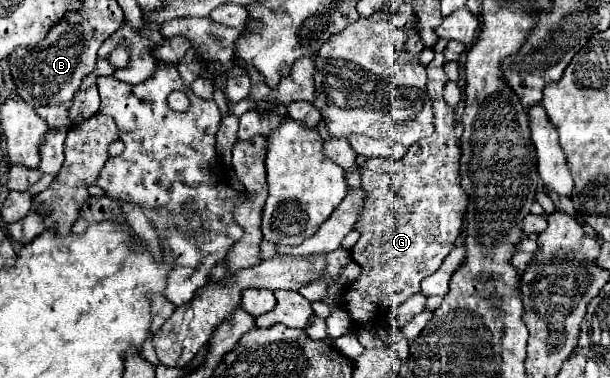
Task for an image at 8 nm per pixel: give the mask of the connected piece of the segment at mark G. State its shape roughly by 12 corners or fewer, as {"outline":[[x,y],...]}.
{"outline":[[434,51],[436,131],[368,159],[342,293],[356,327],[420,291],[466,215],[460,127]]}

